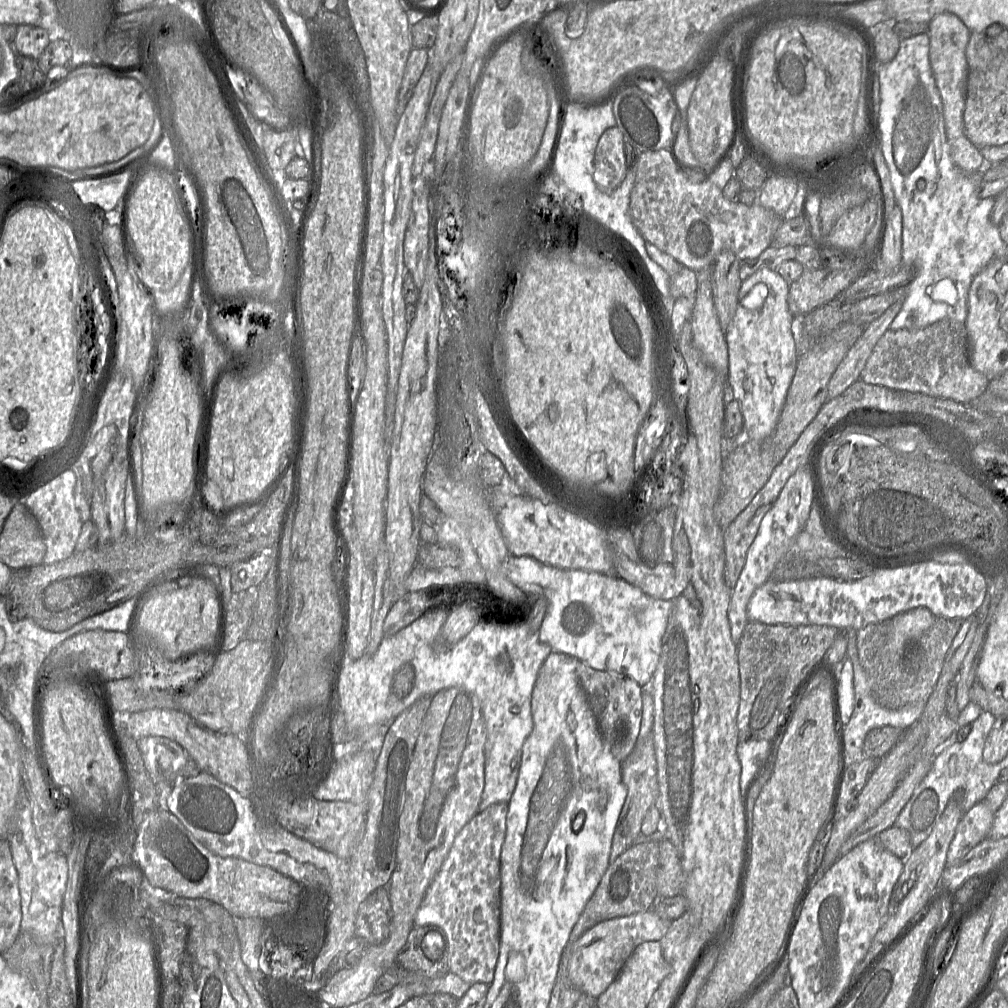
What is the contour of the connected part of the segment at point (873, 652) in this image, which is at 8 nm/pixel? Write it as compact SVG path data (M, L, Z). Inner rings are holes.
M938 616L934 624L911 646L894 646L887 635L887 621L871 623L856 631L859 661L866 671L876 702L891 710L907 705L925 704L943 668L946 654L963 619Z

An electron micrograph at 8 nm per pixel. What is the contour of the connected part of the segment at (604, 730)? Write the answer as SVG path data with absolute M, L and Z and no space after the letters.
M576 658L574 660L575 672L597 718L600 731L612 754L622 762L633 751L640 733L644 688L627 676L596 670Z

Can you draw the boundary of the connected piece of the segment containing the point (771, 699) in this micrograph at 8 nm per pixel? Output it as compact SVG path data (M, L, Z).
M749 621L738 644L741 681L737 717L739 741L773 741L782 728L789 702L814 665L822 661L841 631L827 625L765 624Z

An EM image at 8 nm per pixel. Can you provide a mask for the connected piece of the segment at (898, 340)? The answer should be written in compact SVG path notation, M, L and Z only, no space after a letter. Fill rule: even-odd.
M944 318L920 329L889 329L879 339L861 372L860 380L865 383L890 389L918 392L968 403L982 395L989 379L973 367L968 355L968 339L965 322Z

